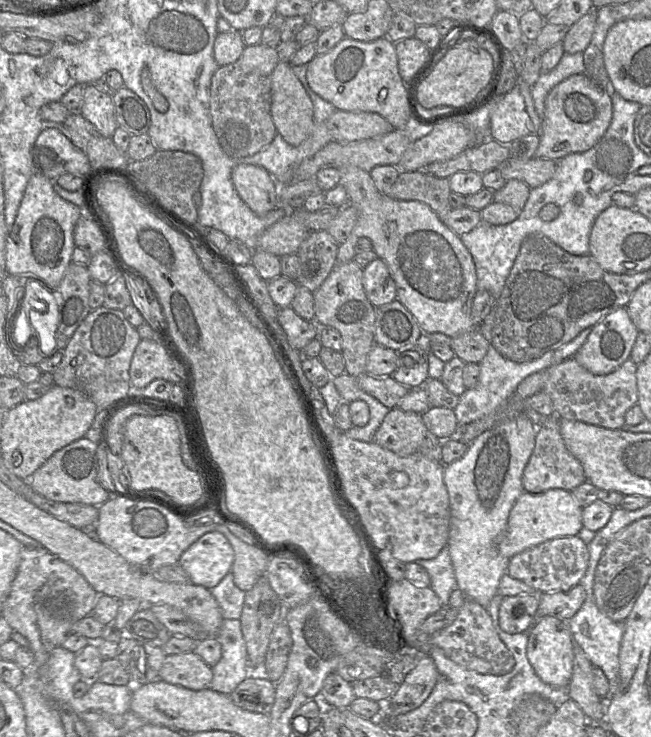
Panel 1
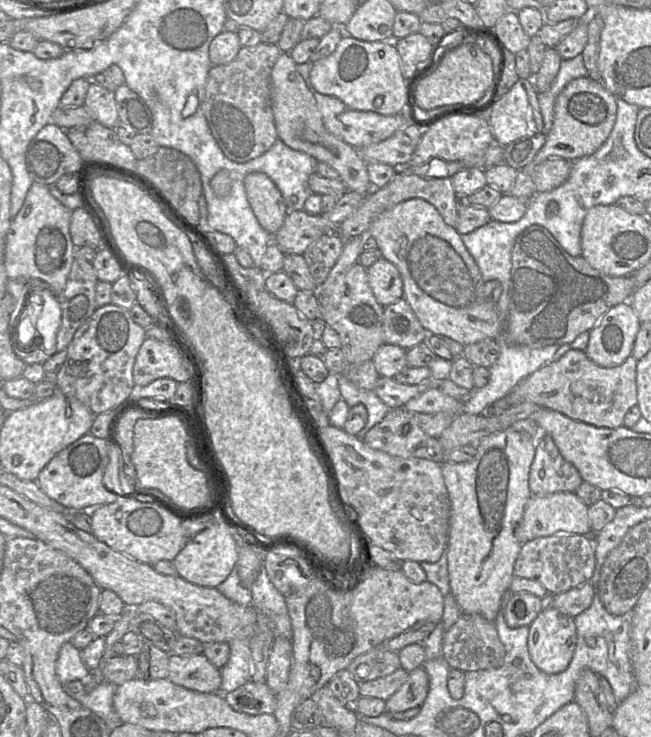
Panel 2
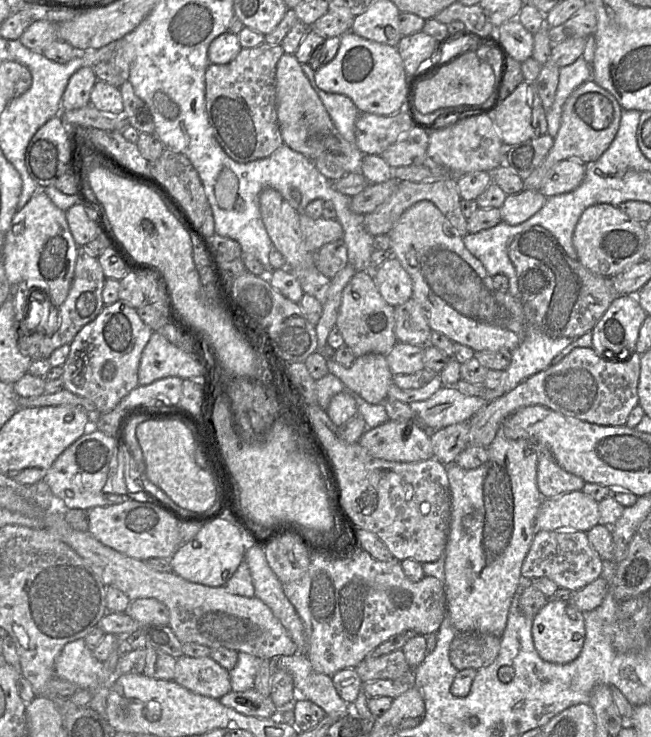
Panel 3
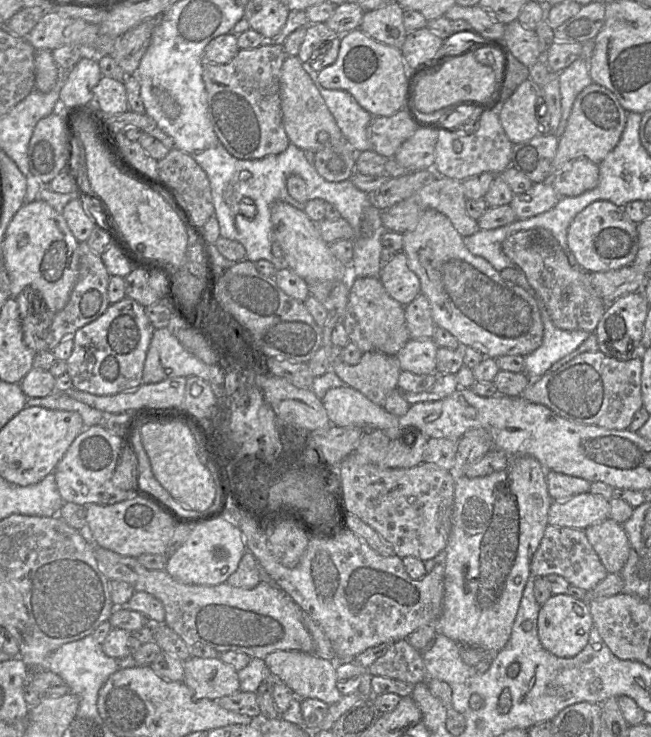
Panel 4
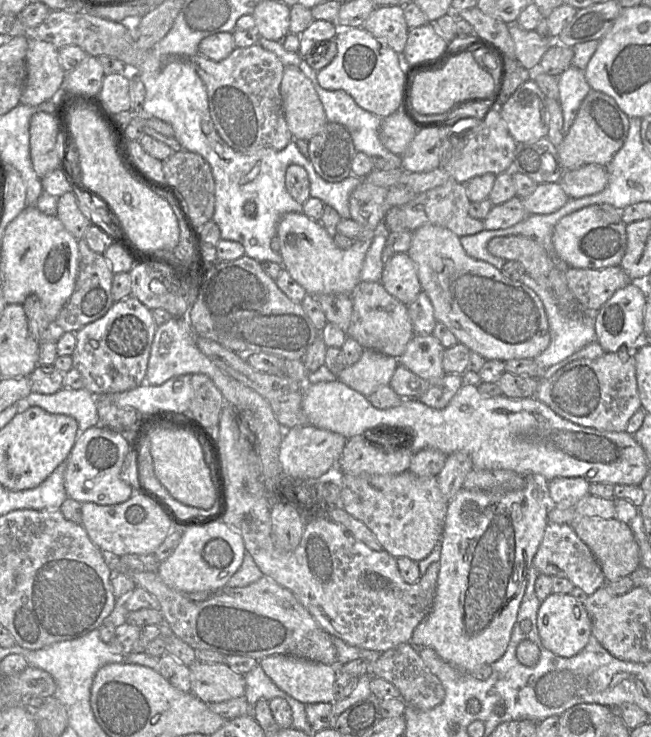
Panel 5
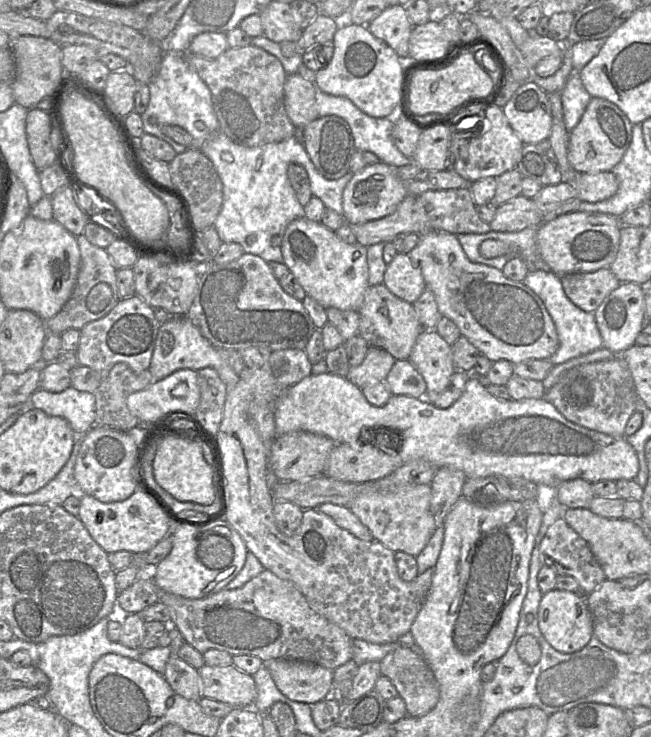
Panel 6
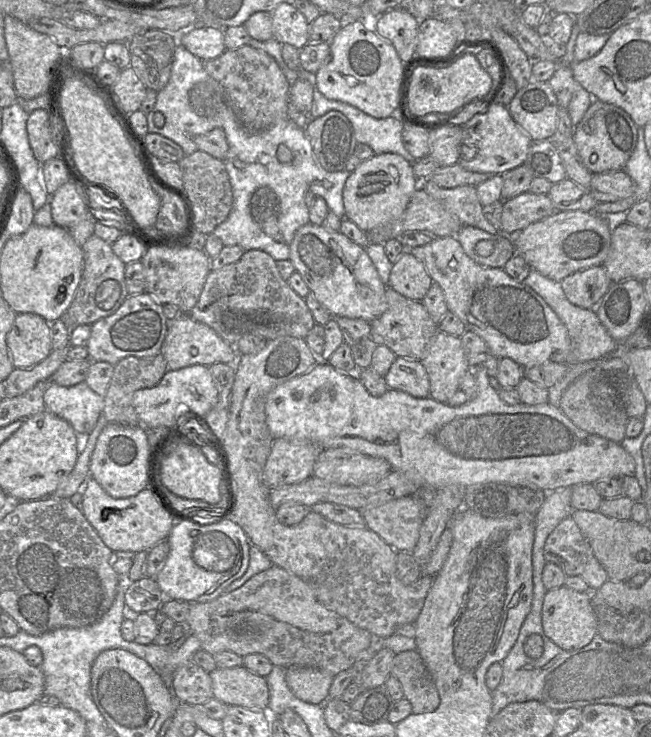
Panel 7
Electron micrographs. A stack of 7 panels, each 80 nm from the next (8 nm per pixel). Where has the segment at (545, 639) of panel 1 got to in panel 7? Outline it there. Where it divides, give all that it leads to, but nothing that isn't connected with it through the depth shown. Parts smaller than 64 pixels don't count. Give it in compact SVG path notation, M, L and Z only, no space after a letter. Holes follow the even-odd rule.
M561 586L546 591L542 605L542 626L546 636L566 651L579 650L597 634L597 620L591 605L591 593Z

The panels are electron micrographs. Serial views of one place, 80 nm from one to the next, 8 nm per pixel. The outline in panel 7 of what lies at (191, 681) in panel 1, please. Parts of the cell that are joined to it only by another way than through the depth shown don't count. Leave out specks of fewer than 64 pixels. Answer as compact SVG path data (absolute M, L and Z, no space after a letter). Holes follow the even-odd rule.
M243 666L216 668L209 673L213 697L226 705L265 711L269 689L265 677Z

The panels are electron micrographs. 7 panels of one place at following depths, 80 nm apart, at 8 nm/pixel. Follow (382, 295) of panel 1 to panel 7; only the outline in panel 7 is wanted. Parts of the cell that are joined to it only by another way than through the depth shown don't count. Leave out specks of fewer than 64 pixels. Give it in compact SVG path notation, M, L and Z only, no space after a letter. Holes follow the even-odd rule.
M406 250L393 264L388 287L406 298L421 301L433 282L422 262Z

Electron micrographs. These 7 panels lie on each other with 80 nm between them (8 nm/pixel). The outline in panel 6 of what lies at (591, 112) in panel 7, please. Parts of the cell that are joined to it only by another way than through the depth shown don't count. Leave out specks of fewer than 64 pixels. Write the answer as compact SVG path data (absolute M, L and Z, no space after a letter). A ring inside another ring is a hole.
M592 97L576 127L569 133L568 161L575 172L612 171L621 161L632 141L633 124L614 103Z

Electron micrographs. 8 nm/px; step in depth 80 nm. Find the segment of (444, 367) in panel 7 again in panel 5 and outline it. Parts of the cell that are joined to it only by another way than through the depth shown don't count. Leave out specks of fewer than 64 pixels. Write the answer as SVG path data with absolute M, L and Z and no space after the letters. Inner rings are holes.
M433 334L414 335L408 342L404 353L400 356L400 358L398 358L398 360L400 364L421 378L428 380L432 385L445 375L445 371L442 367L444 350L445 347Z

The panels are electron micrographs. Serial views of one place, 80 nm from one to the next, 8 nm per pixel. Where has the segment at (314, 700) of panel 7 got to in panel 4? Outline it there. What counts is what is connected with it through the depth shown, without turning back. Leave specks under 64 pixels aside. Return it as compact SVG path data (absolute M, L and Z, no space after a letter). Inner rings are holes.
M275 651L268 654L264 662L273 677L288 686L299 699L317 699L332 705L342 697L336 687L335 662L299 651Z

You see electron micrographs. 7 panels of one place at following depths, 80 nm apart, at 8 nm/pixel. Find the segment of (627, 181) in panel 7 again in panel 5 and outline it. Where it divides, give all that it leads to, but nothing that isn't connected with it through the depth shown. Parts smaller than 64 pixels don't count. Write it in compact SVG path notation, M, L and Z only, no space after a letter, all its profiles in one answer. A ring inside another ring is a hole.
M587 164L564 171L559 184L569 198L582 198L604 190L608 184L608 172L606 167Z

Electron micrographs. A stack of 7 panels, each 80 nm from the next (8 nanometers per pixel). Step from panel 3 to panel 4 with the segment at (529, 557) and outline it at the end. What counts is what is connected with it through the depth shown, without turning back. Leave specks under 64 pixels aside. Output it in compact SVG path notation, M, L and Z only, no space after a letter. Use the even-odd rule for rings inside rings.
M547 525L544 536L532 556L531 576L558 575L575 587L590 592L606 576L607 571L590 545L584 530Z

